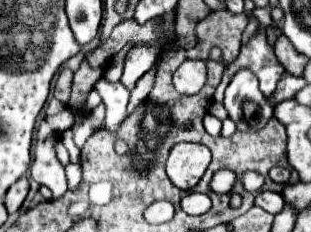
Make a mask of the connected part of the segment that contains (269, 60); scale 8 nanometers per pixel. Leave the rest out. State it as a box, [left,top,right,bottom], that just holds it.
[215,29,285,103]

